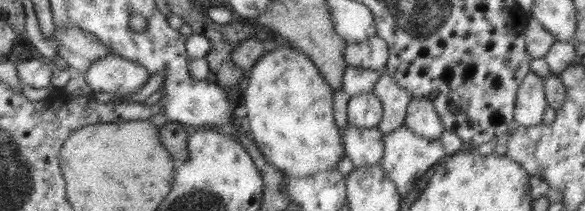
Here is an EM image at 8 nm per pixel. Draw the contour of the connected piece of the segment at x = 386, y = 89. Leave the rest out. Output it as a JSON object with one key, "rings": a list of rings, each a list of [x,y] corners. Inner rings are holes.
{"rings":[[[385,70],[376,82],[373,94],[382,102],[383,116],[378,122],[377,128],[382,132],[383,136],[405,125],[408,104],[411,102],[412,97]]]}

